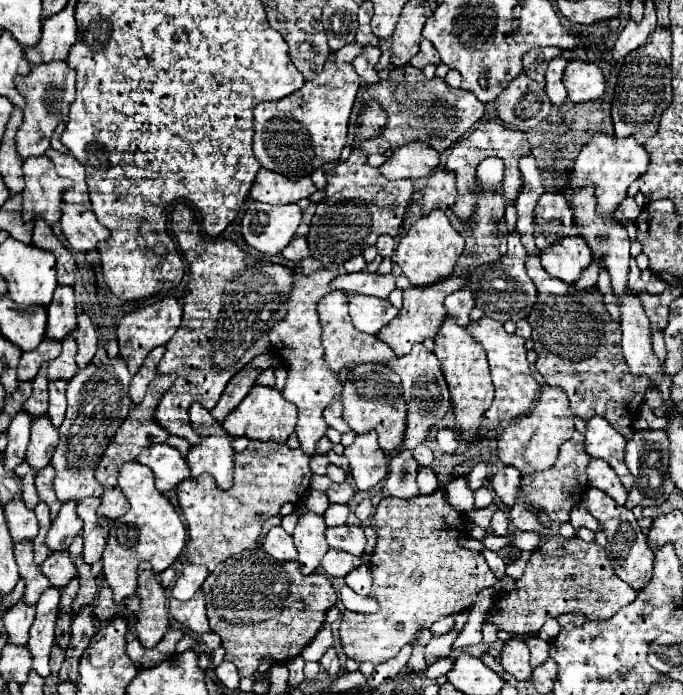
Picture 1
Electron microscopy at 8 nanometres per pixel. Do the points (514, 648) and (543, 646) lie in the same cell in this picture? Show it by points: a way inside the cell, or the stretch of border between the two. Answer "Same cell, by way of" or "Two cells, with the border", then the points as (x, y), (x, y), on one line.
Two cells, with the border (524, 637), (525, 643), (527, 644), (527, 647), (530, 651), (530, 664), (533, 669)

